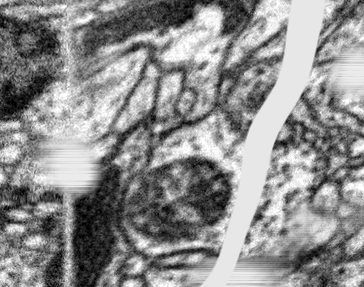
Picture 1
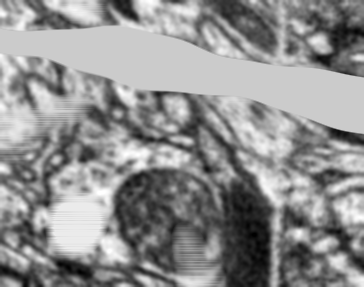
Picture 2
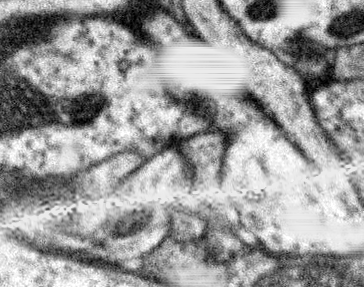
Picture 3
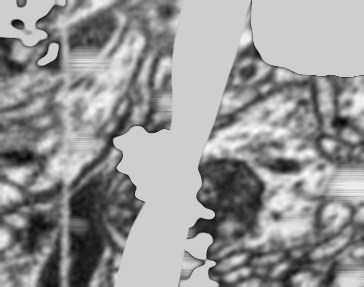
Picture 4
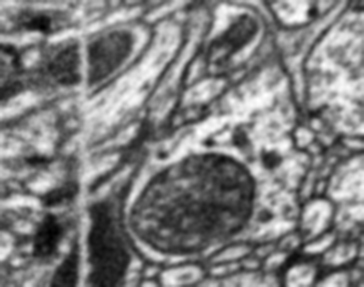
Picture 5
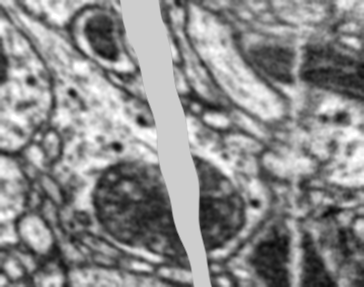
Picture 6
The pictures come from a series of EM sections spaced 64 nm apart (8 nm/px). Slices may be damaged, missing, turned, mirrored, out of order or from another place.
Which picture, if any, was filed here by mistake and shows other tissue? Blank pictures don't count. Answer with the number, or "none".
3

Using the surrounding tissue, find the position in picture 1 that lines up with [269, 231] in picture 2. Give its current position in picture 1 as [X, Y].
[74, 203]

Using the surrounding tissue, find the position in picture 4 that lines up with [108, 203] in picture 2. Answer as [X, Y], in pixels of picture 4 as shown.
[263, 193]

